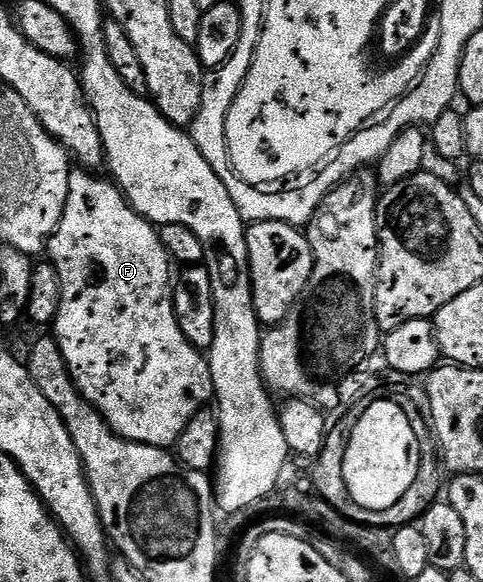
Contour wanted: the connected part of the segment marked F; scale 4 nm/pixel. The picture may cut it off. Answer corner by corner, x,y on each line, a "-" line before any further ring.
77,168
69,175
69,191
67,192
67,204
63,208
63,216
55,228
55,232
47,243
47,258
53,263
57,275
61,281
61,304
59,307
59,319
65,330
77,329
77,334
56,335
57,343
61,348
61,355
69,369
69,375
73,378
77,391
83,395
95,409
105,417
105,423
127,442
138,442
148,446
160,446
162,448
176,447
179,436
187,428
187,424
199,411
206,409
214,401
213,377
209,367
209,359
200,350
183,336
183,328
179,328
179,320
173,311
173,283
174,275
169,275
171,259
169,253
163,248
158,227
146,220
142,214
130,206
129,201
121,193
120,186
108,177
96,178
96,173
85,168

